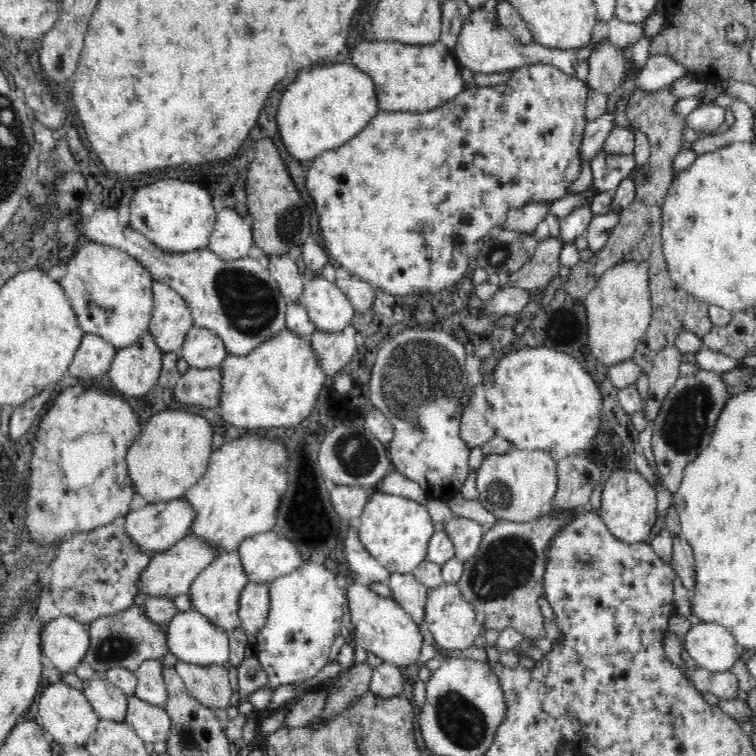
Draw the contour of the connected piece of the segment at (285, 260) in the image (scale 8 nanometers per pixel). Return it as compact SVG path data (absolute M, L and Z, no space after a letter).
M268 256L265 263L268 265L272 279L278 284L280 292L287 301L297 302L302 294L304 278L298 266L288 256Z

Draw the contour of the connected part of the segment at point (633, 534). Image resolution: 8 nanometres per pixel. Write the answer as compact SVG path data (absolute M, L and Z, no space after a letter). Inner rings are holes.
M615 469L605 480L602 489L600 515L616 538L627 543L637 543L648 539L656 520L656 489L638 471Z

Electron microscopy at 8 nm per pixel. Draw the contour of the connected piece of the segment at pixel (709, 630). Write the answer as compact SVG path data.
M714 622L692 625L683 643L697 666L712 672L730 671L738 656L744 653L732 633Z

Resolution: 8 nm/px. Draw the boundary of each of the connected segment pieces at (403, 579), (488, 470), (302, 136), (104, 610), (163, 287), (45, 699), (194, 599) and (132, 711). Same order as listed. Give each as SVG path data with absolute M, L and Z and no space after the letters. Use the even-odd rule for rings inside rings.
M390 573L388 585L392 590L392 598L396 601L420 626L424 620L426 600L429 589L416 580L413 573Z
M512 447L506 454L490 454L483 458L476 470L476 489L478 500L490 512L493 518L512 522L528 522L542 517L551 510L551 502L556 496L558 486L557 463L555 455L540 450L528 450ZM494 486L508 486L510 492L496 492ZM498 496L512 496L510 506L498 506Z
M334 64L300 74L296 82L286 86L276 112L276 122L282 144L294 160L313 160L327 150L334 150L370 122L379 106L375 98L375 86L371 78L366 76L353 64Z
M123 517L116 518L114 522L91 530L88 534L79 534L70 542L62 542L62 546L55 550L52 564L48 565L50 568L48 594L62 615L70 616L80 624L88 626L99 618L120 613L134 605L134 598L138 595L139 574L145 569L154 552L142 552L135 543L132 543L132 539L125 531L124 523Z
M152 283L153 306L148 332L162 353L179 352L187 332L193 326L193 318L182 295L165 283Z
M59 681L44 688L44 692L40 694L34 720L51 740L63 745L63 748L84 748L90 735L96 731L100 718L94 713L94 708L82 690Z
M236 551L218 554L191 582L188 592L192 606L191 610L200 613L211 624L219 626L228 634L232 630L237 630L241 623L238 616L239 594L248 581L246 573L243 572L239 554Z
M128 695L125 723L132 726L137 736L147 745L167 741L171 719L163 707L153 706L135 695Z

